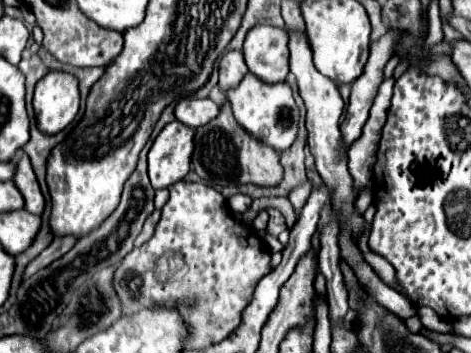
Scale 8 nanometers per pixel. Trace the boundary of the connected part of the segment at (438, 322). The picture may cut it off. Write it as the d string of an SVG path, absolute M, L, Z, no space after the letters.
M421 307L419 309L419 319L423 323L423 327L431 329L431 331L439 331L439 333L451 333L451 325L449 321L445 321L443 317L439 317L433 309L429 307Z

